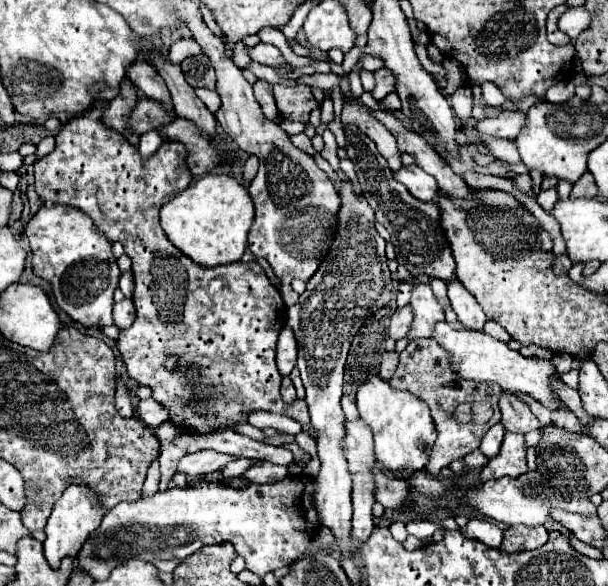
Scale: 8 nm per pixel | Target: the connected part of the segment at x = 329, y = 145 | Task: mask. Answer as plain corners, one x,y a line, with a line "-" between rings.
326,129
322,134
322,138
324,141
324,149
321,155
329,162
337,174
339,169
339,157
336,153
338,144
335,140
335,136
329,129

